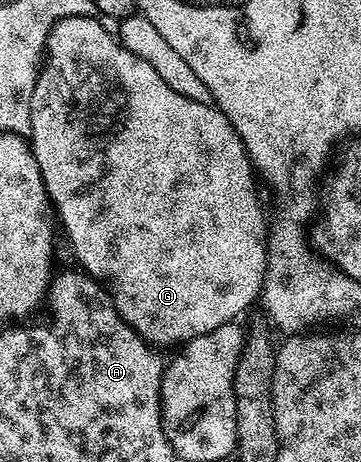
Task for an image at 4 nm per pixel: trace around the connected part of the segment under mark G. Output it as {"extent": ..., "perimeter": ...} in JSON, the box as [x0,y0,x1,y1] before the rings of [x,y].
{"extent":[27,16,267,350],"perimeter":[[[72,16],[57,20],[51,30],[51,34],[45,43],[45,57],[43,67],[38,71],[37,81],[35,82],[35,94],[31,94],[31,130],[27,134],[28,143],[33,149],[33,157],[41,171],[41,177],[45,183],[45,193],[49,195],[49,203],[56,219],[59,221],[59,228],[65,231],[65,236],[69,239],[69,244],[73,247],[73,256],[78,260],[80,267],[88,272],[94,280],[100,282],[107,289],[109,297],[113,299],[113,305],[116,306],[118,314],[135,329],[140,336],[149,344],[158,349],[165,350],[168,344],[177,344],[184,346],[189,340],[199,338],[203,334],[211,334],[211,330],[219,330],[219,326],[232,324],[254,303],[258,303],[261,288],[265,284],[265,258],[267,255],[267,212],[261,209],[261,200],[257,197],[257,184],[253,163],[249,160],[249,155],[245,152],[245,147],[241,144],[241,135],[231,126],[231,122],[220,112],[213,104],[204,104],[203,102],[194,102],[192,98],[183,98],[183,94],[178,94],[176,90],[171,90],[159,74],[155,74],[152,66],[147,66],[143,58],[135,58],[115,39],[114,33],[108,32],[104,23],[100,19],[91,16]]]}

